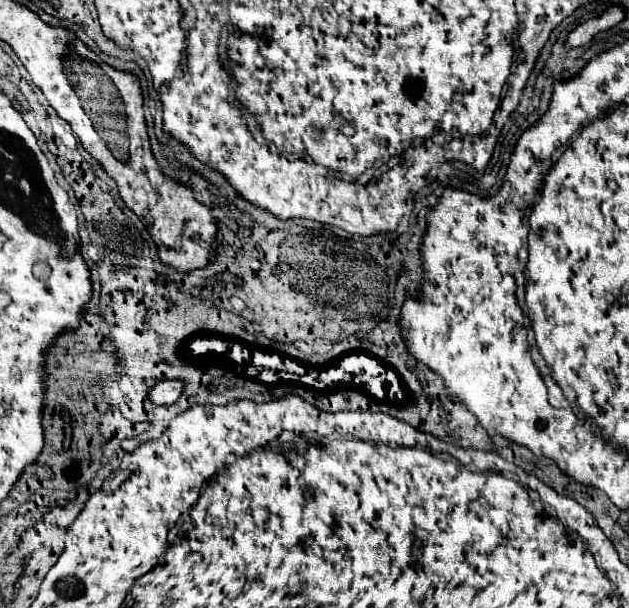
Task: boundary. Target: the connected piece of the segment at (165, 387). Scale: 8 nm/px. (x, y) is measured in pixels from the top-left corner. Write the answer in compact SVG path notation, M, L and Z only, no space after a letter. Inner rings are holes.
M162 380L148 390L152 404L174 404L182 394L182 380Z

